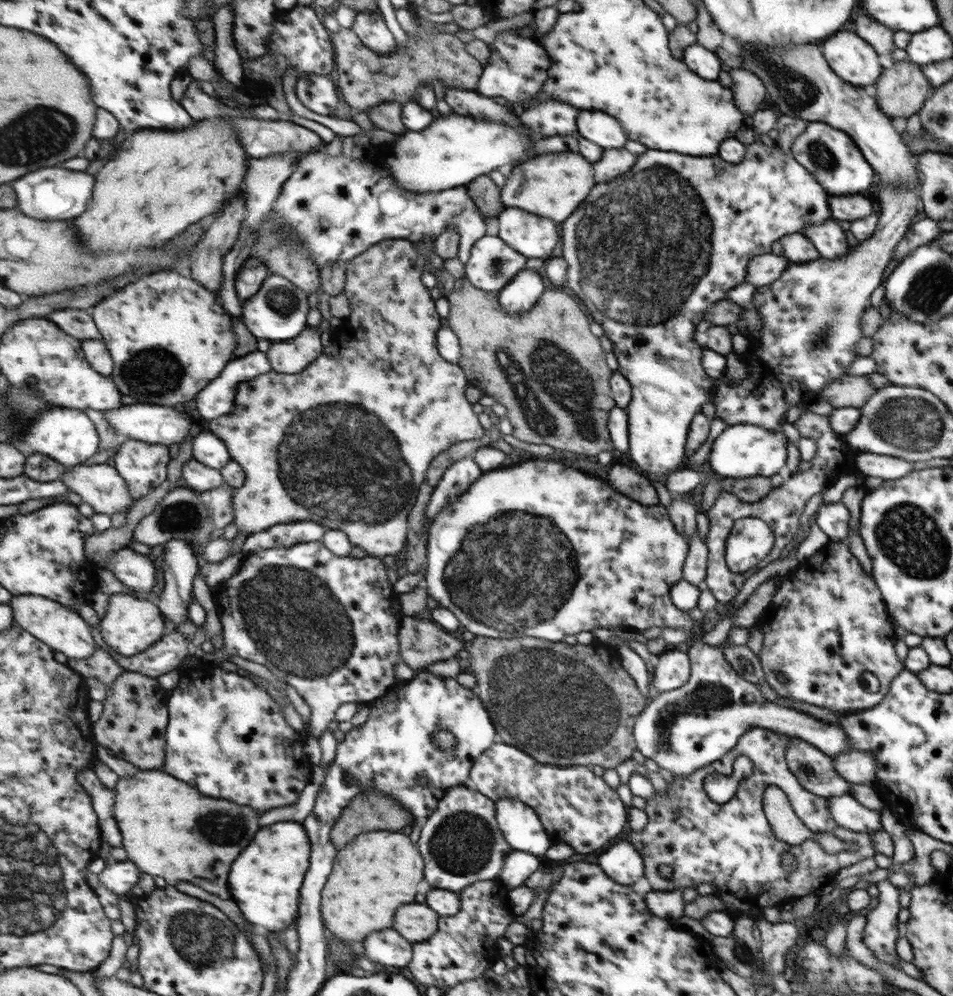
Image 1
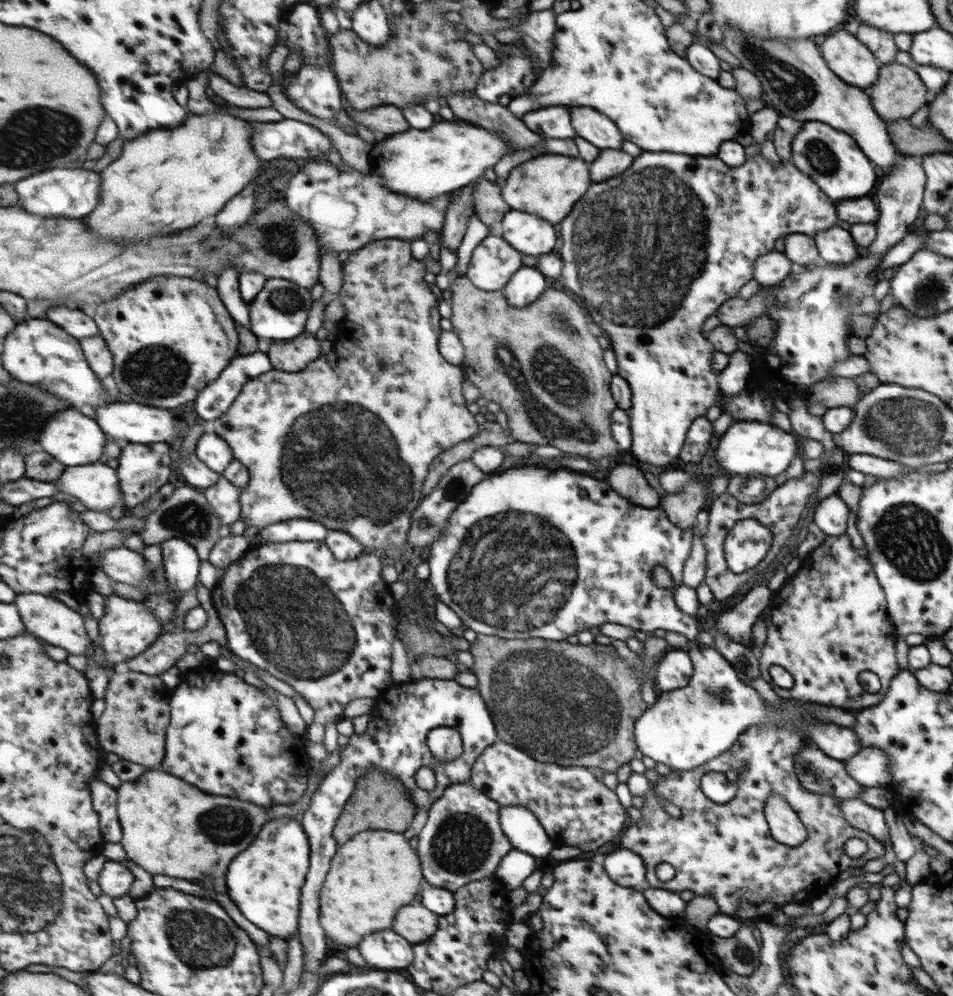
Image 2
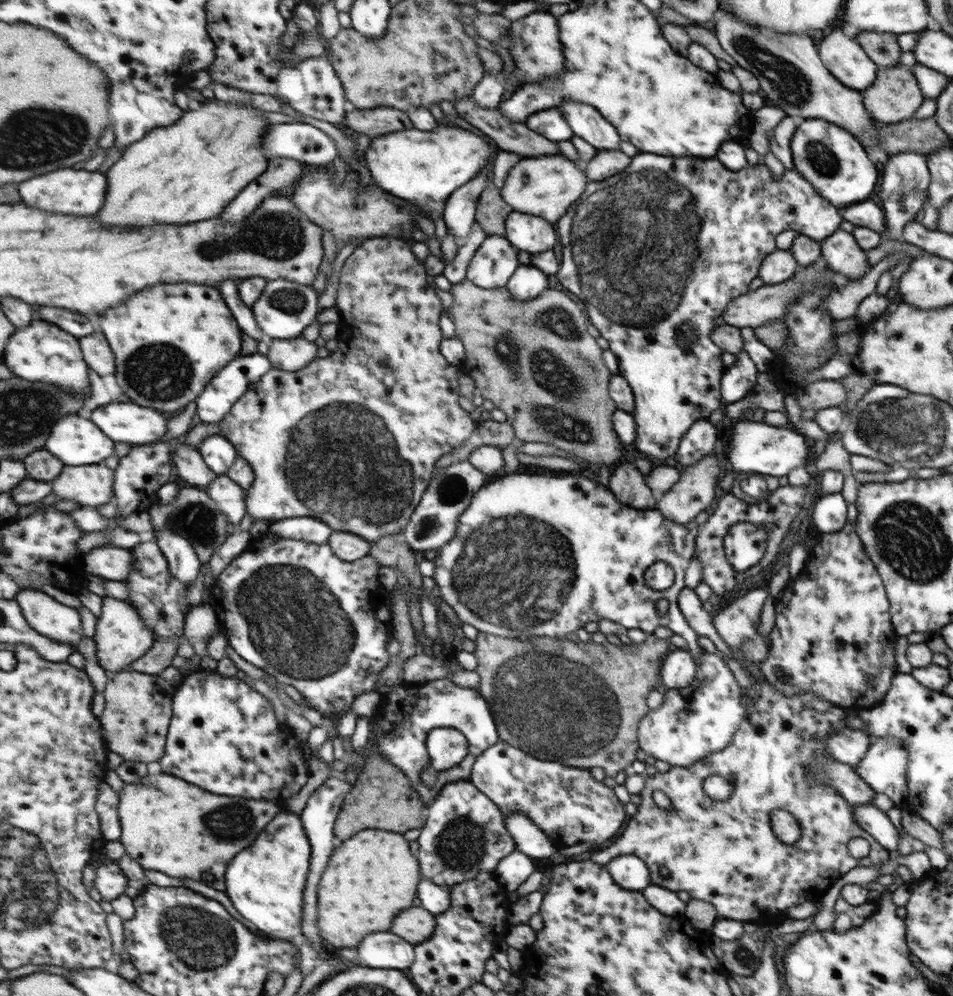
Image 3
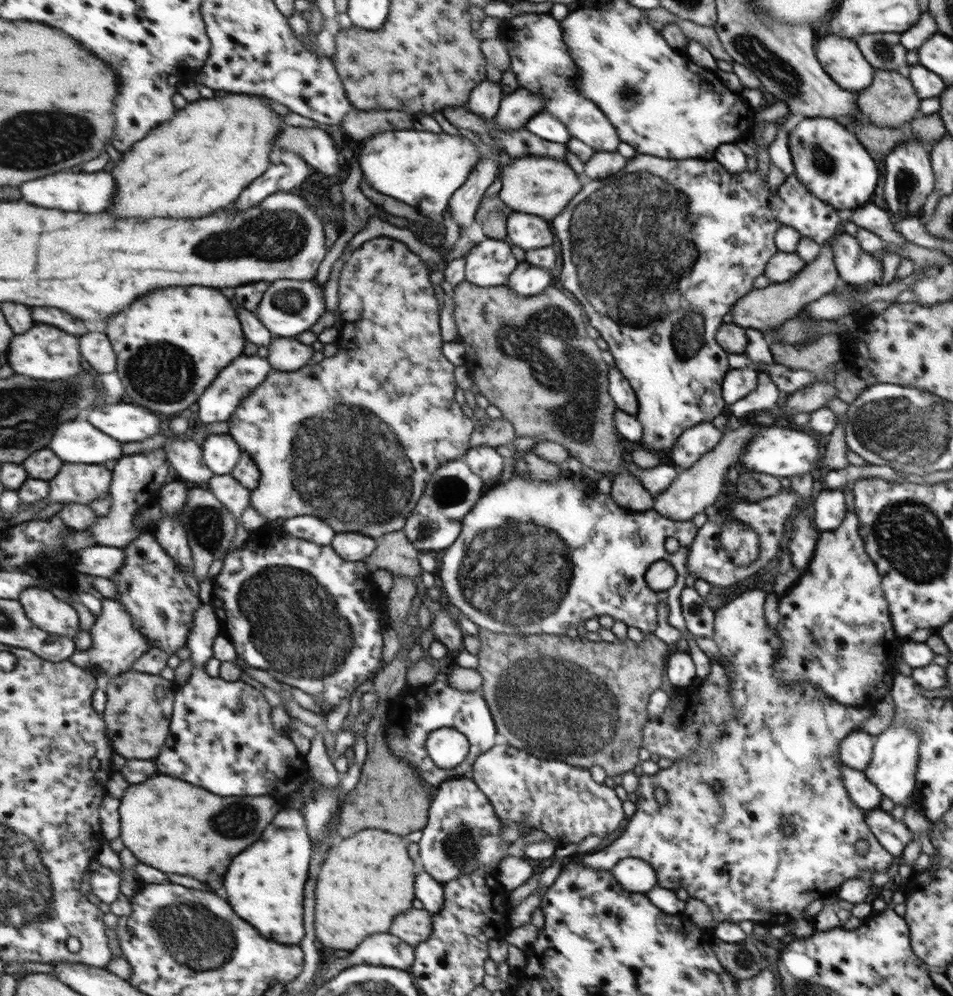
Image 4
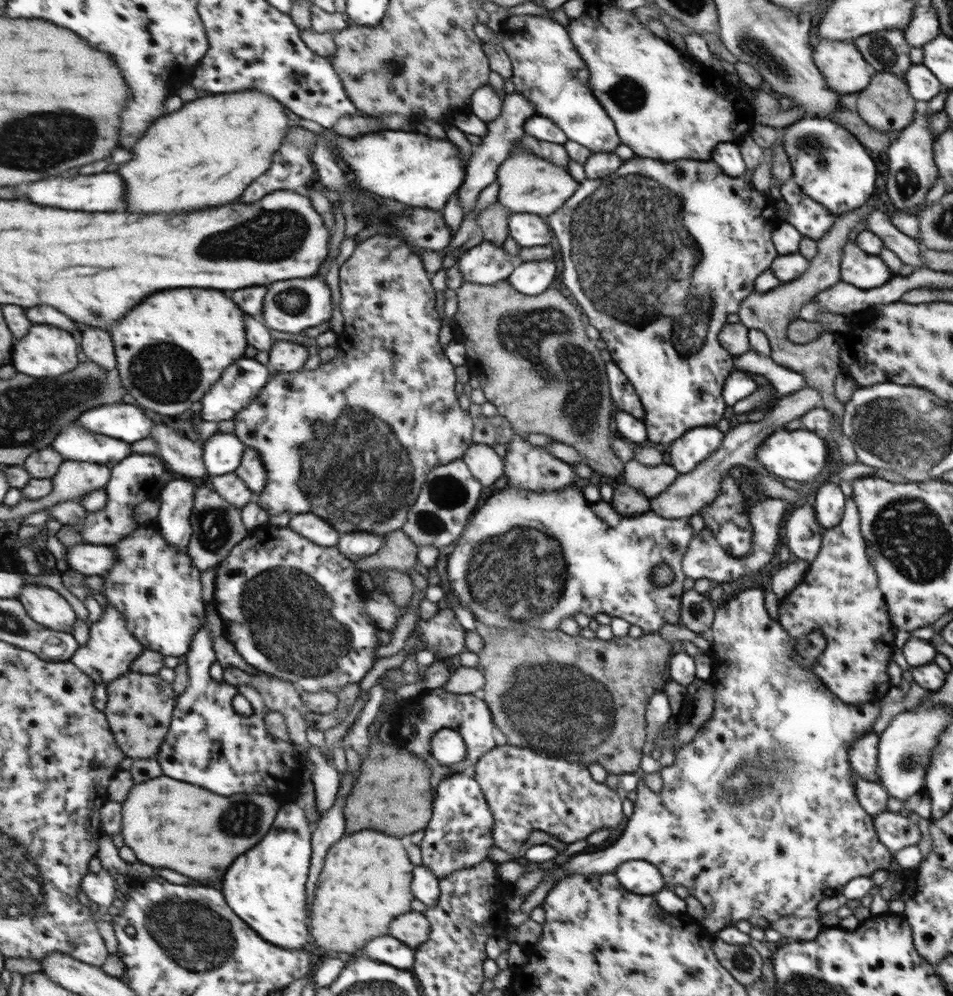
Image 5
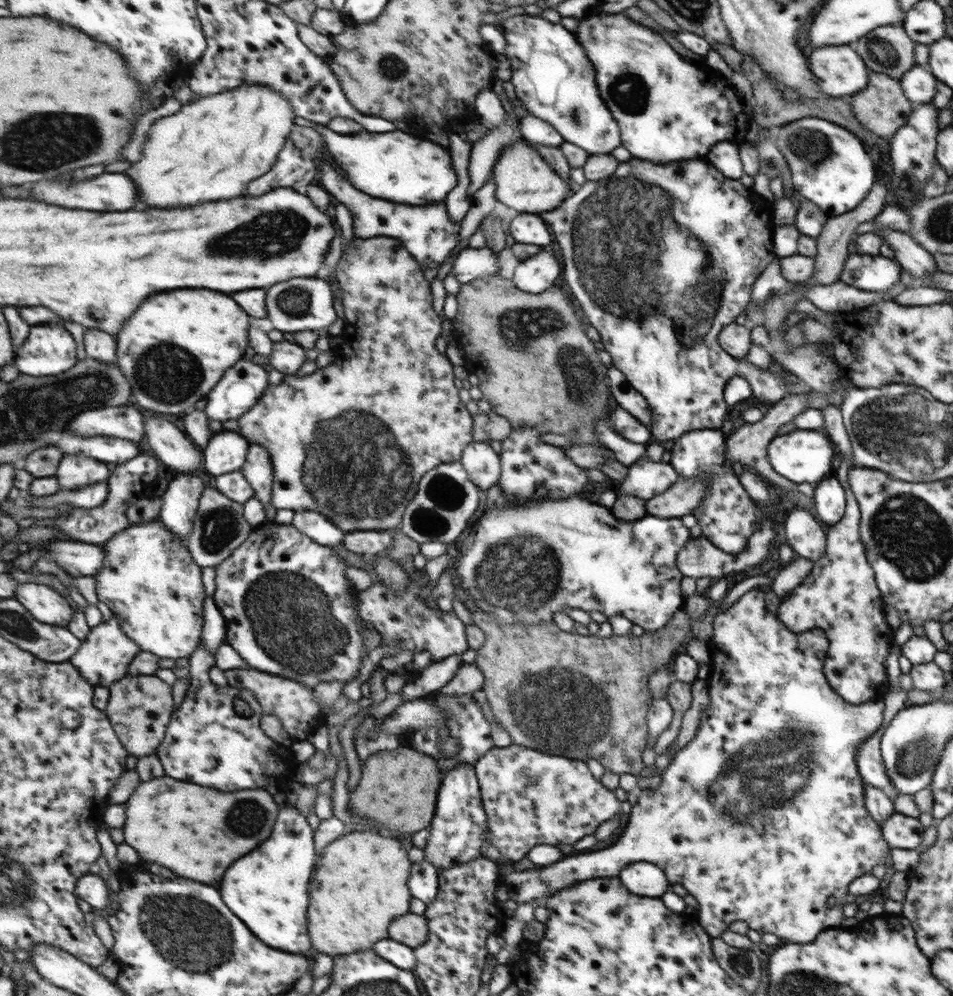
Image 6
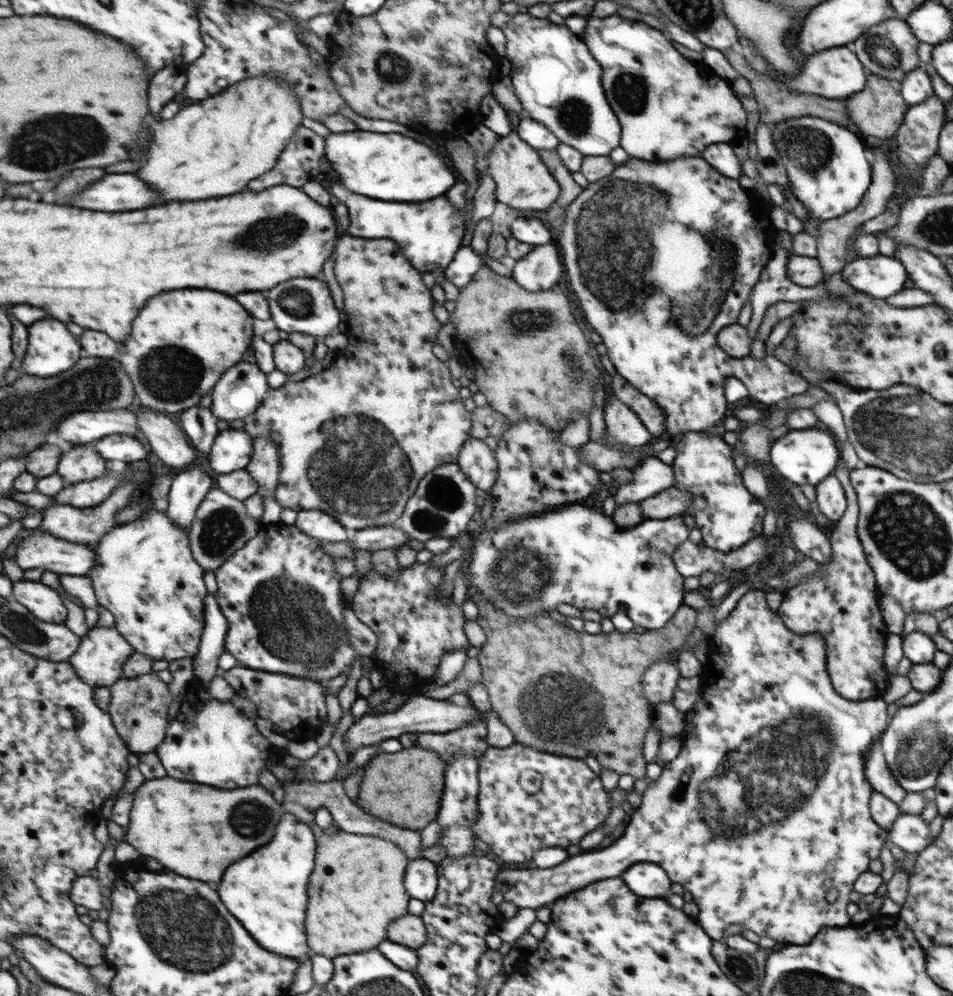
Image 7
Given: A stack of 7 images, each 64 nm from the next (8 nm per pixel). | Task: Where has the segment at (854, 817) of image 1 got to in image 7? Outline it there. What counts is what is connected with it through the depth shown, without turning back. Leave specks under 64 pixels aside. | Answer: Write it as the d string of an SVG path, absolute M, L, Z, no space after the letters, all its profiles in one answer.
M899 813L894 824L886 830L887 839L897 848L908 853L918 853L931 844L933 838L928 829L929 822L917 814Z

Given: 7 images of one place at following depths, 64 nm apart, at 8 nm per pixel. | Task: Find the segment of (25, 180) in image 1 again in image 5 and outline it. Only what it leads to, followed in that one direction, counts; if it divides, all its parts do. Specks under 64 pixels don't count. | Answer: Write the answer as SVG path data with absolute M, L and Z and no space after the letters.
M103 172L95 176L55 176L31 182L27 188L31 202L41 206L55 206L65 210L83 210L83 212L113 212L125 208L125 182L115 172Z

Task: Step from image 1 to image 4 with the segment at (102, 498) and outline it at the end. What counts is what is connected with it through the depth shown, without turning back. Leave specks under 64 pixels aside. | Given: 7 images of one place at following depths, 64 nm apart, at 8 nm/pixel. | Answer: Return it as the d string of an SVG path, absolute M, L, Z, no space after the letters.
M65 463L59 475L49 482L49 496L39 502L45 505L49 502L89 505L95 500L109 498L113 478L113 470L103 465Z

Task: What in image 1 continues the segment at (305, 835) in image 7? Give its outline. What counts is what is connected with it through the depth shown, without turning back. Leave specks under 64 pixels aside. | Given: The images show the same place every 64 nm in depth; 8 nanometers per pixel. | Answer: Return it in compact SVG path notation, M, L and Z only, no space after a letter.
M278 821L265 826L251 846L231 866L229 888L242 917L265 931L281 933L298 919L301 886L310 870L312 846L306 827L296 821Z

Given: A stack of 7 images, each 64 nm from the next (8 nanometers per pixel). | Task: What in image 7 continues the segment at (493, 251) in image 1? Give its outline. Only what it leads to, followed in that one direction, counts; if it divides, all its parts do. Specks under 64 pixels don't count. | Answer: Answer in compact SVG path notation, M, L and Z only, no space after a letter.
M463 246L455 252L454 260L443 270L443 277L451 281L458 289L464 287L472 278L473 274L486 266L487 256L479 256L471 247Z

